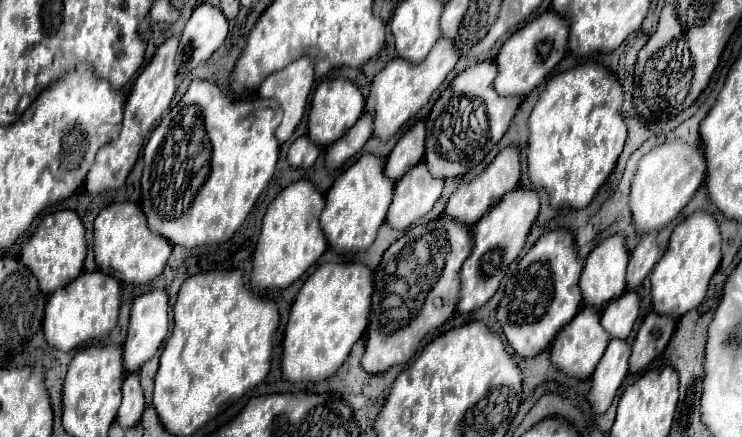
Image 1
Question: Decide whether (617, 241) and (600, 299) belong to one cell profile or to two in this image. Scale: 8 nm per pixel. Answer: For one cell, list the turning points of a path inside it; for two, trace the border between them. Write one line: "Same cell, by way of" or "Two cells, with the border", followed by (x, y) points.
Same cell, by way of (601, 289)

